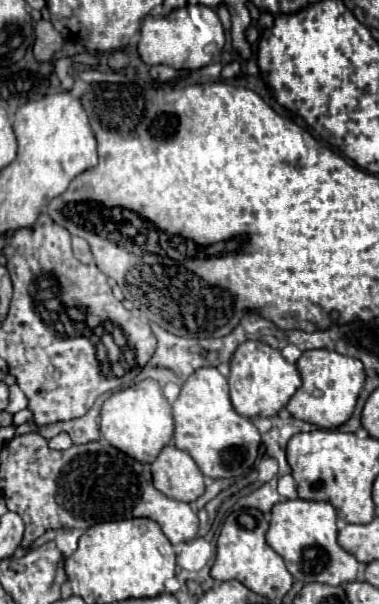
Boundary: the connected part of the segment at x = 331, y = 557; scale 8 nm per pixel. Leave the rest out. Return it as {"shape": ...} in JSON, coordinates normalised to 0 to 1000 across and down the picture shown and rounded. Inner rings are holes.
{"shape":[[[757,826],[720,836],[704,879],[704,902],[747,922],[757,945],[773,952],[778,962],[905,969],[942,959],[942,925],[889,899],[889,853],[873,833]]]}

